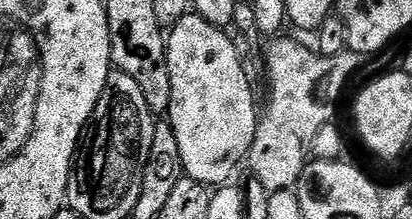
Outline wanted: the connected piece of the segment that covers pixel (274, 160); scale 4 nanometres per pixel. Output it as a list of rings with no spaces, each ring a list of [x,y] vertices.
[[[275,38],[267,48],[267,80],[271,83],[271,105],[262,109],[259,125],[249,153],[250,175],[269,193],[286,188],[294,189],[299,183],[311,156],[311,143],[321,126],[332,123],[335,103],[347,84],[347,79],[361,63],[356,53],[345,50],[336,56],[321,56],[314,47],[306,48],[295,40]]]

